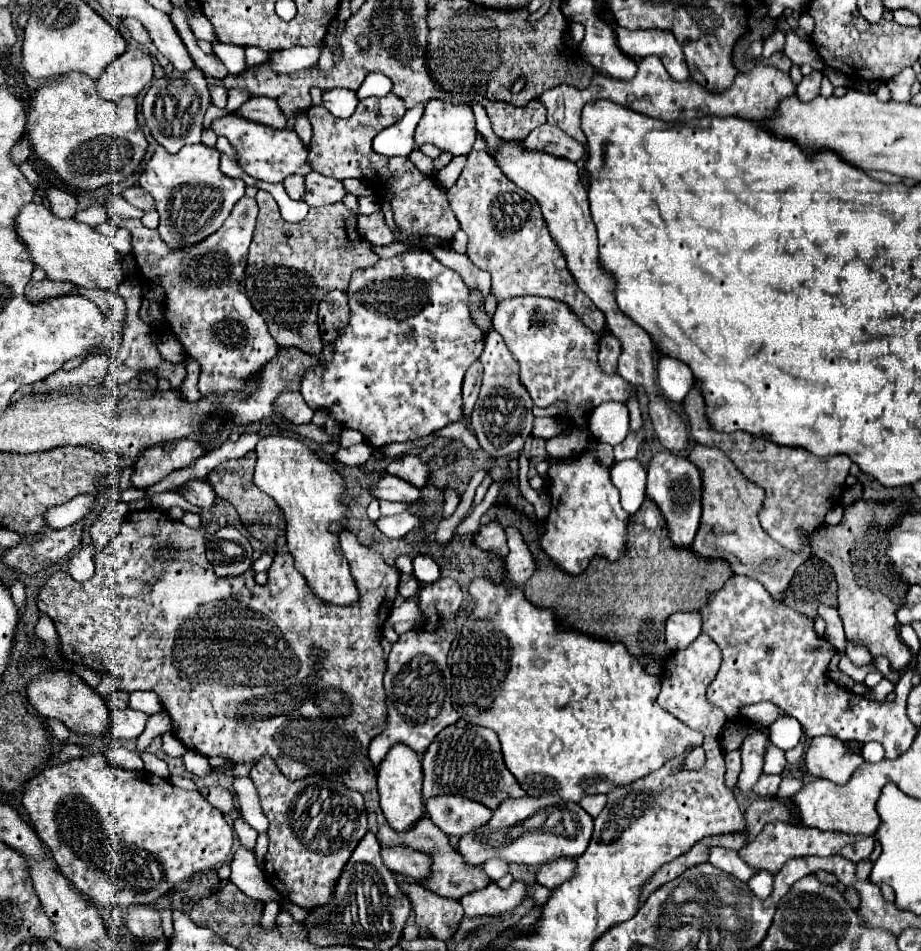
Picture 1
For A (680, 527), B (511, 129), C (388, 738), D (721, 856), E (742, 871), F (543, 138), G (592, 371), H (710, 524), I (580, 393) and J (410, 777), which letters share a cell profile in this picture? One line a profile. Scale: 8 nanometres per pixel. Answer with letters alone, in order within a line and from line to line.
A
B
C
D E
F
G I
H
J

